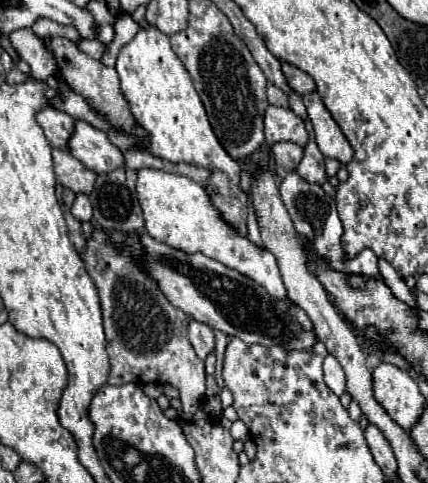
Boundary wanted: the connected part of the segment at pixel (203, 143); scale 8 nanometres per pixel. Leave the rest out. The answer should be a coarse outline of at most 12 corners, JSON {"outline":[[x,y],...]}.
{"outline":[[141,28],[117,56],[145,142],[79,94],[53,106],[171,162],[211,170],[217,210],[247,234],[247,196],[169,36]]}

